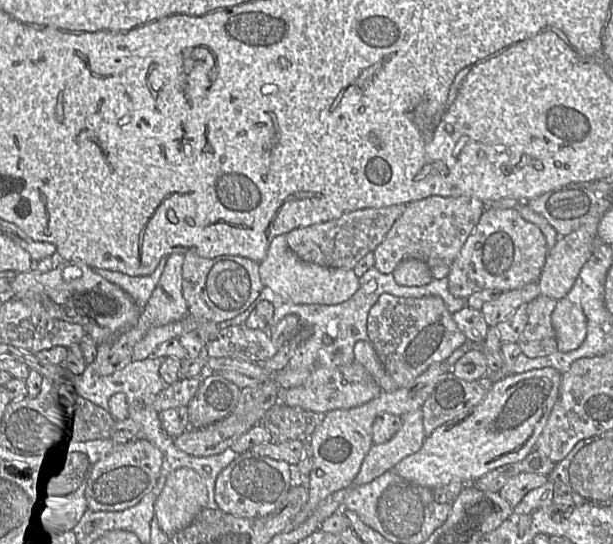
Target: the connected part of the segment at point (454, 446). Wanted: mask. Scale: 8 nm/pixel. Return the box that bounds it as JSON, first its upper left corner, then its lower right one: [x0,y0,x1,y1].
[392,367,561,489]

